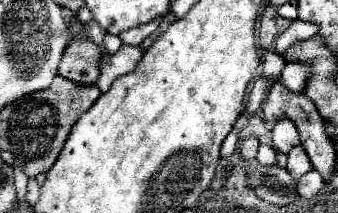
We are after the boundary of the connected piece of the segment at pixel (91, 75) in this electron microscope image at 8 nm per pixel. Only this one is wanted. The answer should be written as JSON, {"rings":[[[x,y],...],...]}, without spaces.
{"rings":[[[89,39],[71,41],[61,57],[59,75],[67,77],[75,83],[93,85],[99,77],[99,59],[103,55],[103,47],[95,45]]]}

